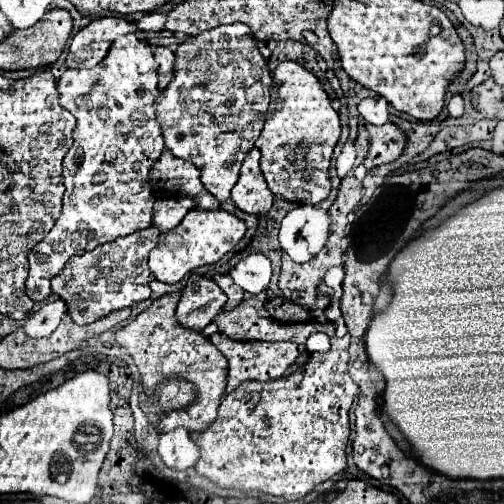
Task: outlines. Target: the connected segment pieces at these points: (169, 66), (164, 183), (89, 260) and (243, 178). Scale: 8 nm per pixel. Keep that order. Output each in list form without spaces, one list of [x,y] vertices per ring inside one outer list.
[[[156,46],[154,50],[156,50],[154,52],[154,58],[156,58],[156,66],[158,66],[156,72],[158,72],[158,78],[160,78],[158,86],[160,86],[160,90],[164,90],[164,88],[168,88],[168,84],[172,80],[174,54],[172,54],[170,48],[164,48],[164,46]]]
[[[164,150],[152,172],[154,192],[160,196],[194,196],[202,210],[216,210],[220,202],[200,184],[200,172],[192,162],[176,158],[170,150]]]
[[[150,226],[130,236],[102,244],[92,252],[74,256],[66,264],[66,268],[52,280],[52,292],[66,302],[68,314],[76,324],[92,324],[114,310],[130,308],[132,304],[150,298],[148,252],[158,244],[160,234],[162,232],[156,226]]]
[[[252,148],[248,152],[248,158],[244,158],[242,162],[240,178],[232,188],[232,200],[242,212],[260,216],[272,208],[274,194],[266,186],[266,180],[258,162],[260,162],[260,152]]]

